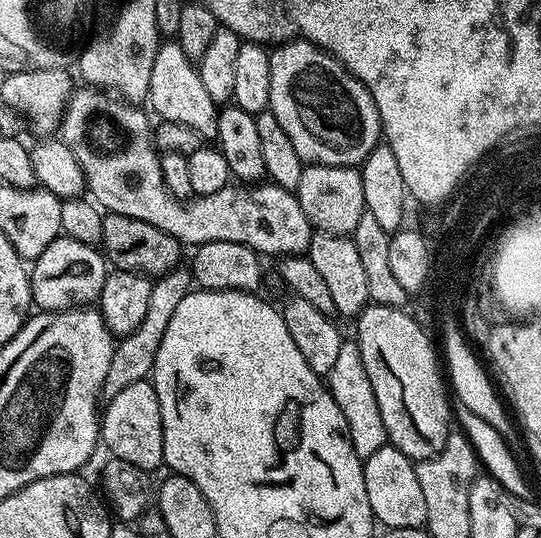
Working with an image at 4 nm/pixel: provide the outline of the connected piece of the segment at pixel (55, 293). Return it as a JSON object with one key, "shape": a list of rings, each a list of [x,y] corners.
{"shape":[[[61,234],[54,242],[50,242],[50,246],[46,246],[46,250],[42,250],[40,257],[31,265],[32,303],[37,309],[46,312],[95,305],[109,271],[106,257],[99,247]]]}

